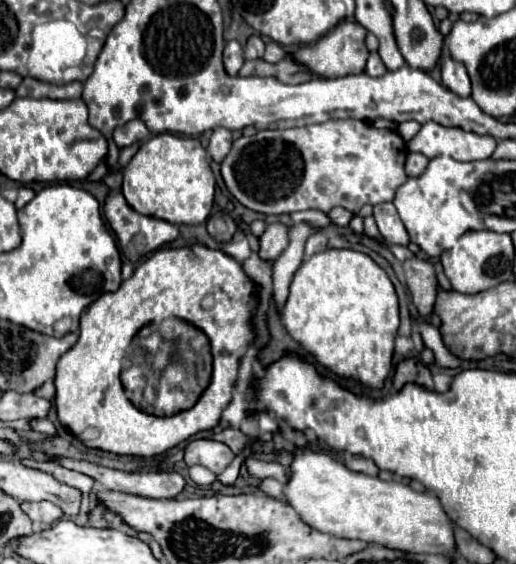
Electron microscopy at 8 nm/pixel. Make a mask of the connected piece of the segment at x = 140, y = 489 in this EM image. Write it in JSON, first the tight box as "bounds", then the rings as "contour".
{"bounds":[56,459,184,499],"contour":[[[56,459],[68,469],[86,473],[110,491],[122,491],[130,495],[150,497],[150,499],[174,499],[184,489],[184,477],[172,471],[146,471],[146,473],[126,473],[108,467],[100,467],[88,461],[76,459]]]}

